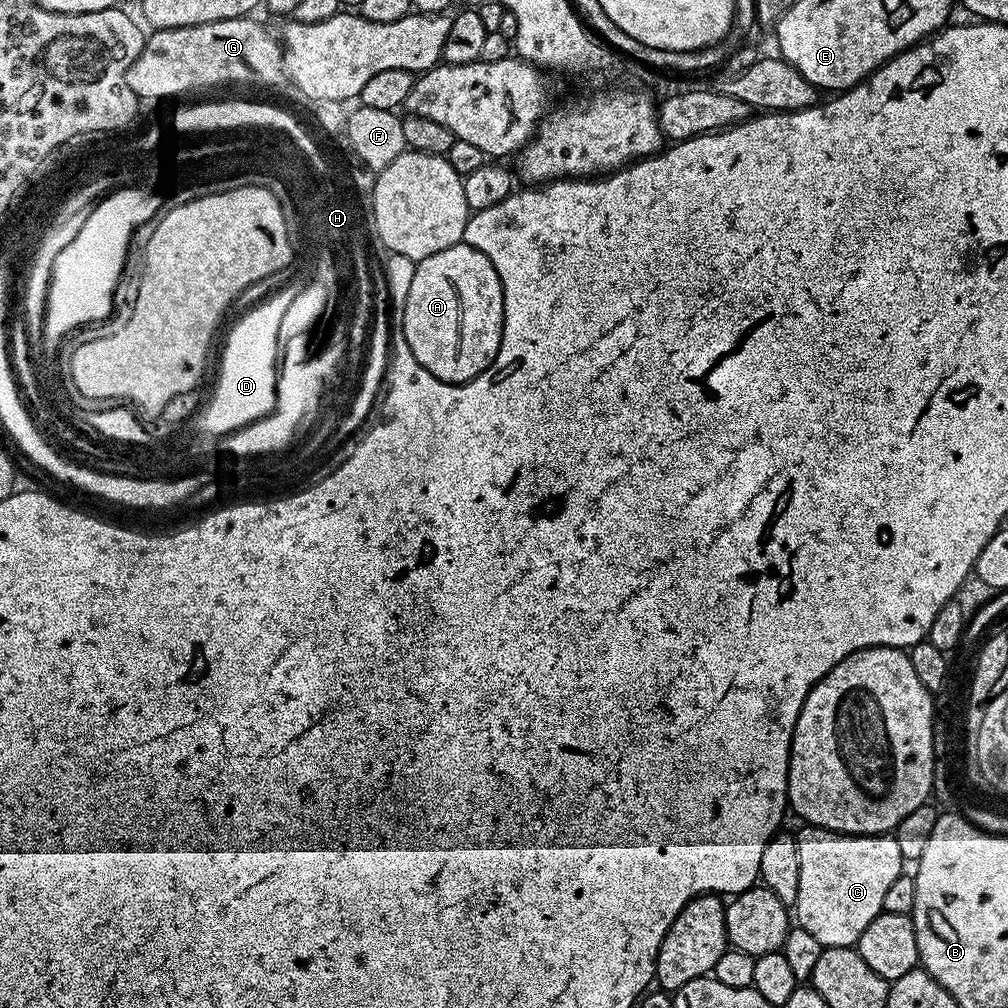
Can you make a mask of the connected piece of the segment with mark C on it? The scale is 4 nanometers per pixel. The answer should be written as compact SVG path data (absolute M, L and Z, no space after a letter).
M804 826L801 832L797 831L795 833L795 837L796 845L798 846L798 866L800 867L800 873L798 874L798 898L794 905L795 923L799 927L804 928L806 934L814 934L814 938L818 938L818 942L824 948L850 948L855 946L860 940L862 930L866 930L866 926L870 926L870 922L874 922L874 918L884 911L886 890L890 890L890 885L893 884L894 878L898 878L905 871L906 862L902 858L902 850L898 850L898 842L895 835L854 836L843 832L831 832L828 828Z

